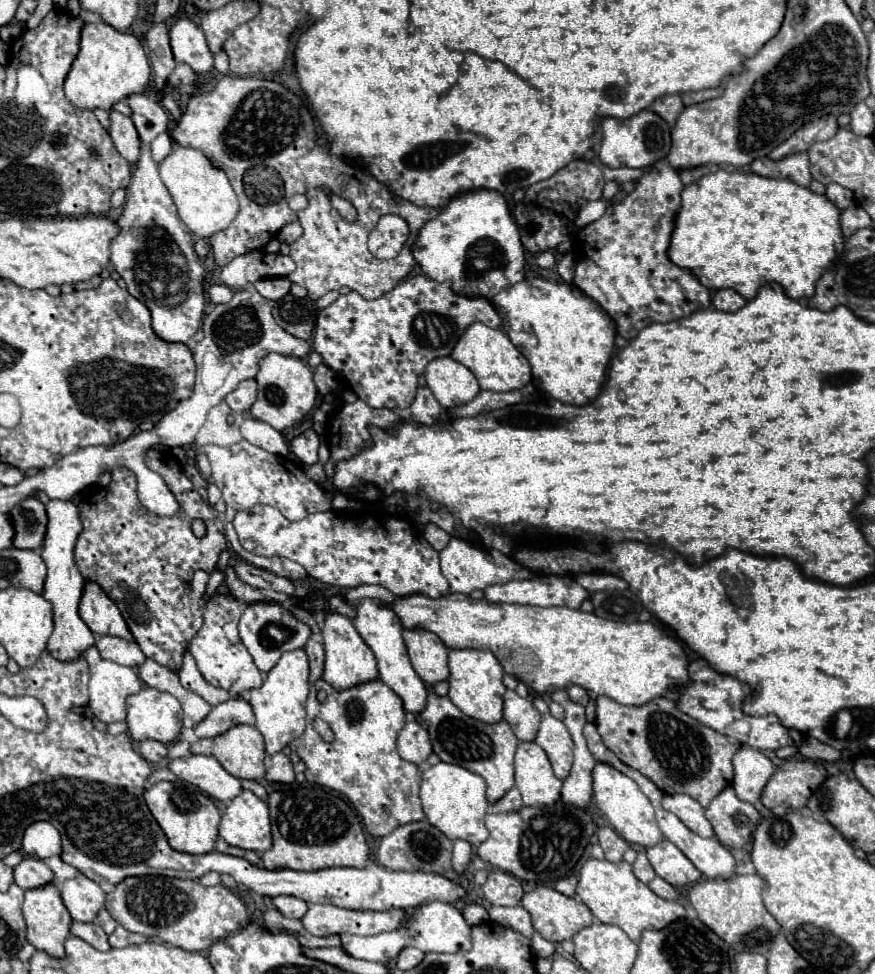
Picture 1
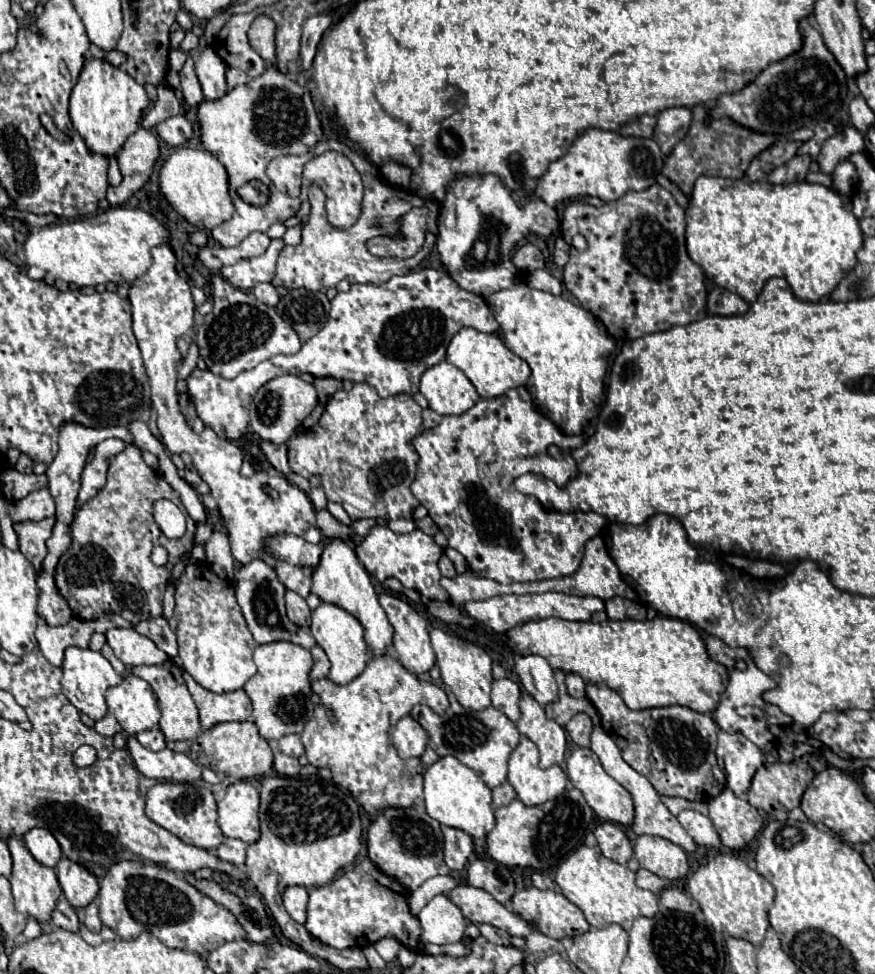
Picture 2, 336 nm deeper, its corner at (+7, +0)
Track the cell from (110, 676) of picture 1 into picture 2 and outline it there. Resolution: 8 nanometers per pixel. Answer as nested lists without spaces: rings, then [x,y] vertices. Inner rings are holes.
[[[68,647],[64,653],[64,663],[62,663],[62,693],[68,697],[68,701],[80,711],[92,717],[94,721],[106,717],[108,705],[106,705],[106,691],[122,681],[122,675],[118,675],[108,659],[102,657],[102,653],[92,651],[92,649],[78,649],[78,647]]]

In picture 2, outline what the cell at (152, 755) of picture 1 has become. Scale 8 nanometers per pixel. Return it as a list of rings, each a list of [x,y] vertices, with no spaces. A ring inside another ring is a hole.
[[[148,729],[148,731],[142,731],[136,735],[136,739],[140,741],[140,745],[148,751],[160,751],[166,747],[166,739],[164,739],[164,733],[160,729]]]

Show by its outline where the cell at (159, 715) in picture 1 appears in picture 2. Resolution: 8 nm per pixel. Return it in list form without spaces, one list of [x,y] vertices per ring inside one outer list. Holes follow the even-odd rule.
[[[128,675],[120,685],[110,687],[106,705],[108,713],[116,717],[126,735],[156,729],[160,723],[158,699],[150,685],[136,675]]]

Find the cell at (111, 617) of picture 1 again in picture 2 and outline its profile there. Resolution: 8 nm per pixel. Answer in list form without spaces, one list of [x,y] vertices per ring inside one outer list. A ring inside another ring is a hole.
[[[108,629],[104,635],[114,655],[124,665],[156,665],[168,659],[168,655],[160,651],[154,641],[134,629]]]

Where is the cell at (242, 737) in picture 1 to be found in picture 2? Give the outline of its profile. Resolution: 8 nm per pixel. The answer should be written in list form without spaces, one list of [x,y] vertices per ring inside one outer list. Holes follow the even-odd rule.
[[[252,721],[242,723],[218,723],[210,731],[202,733],[190,747],[188,753],[200,765],[210,767],[216,773],[234,777],[234,779],[252,779],[264,777],[272,773],[272,749],[270,745],[258,735],[256,725]]]

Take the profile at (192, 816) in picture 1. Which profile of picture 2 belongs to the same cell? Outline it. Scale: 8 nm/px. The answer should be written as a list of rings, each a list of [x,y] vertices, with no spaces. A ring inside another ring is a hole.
[[[156,783],[146,793],[146,815],[194,847],[216,849],[224,841],[224,835],[216,823],[216,801],[206,787],[200,787],[196,791],[196,787],[190,783]]]

